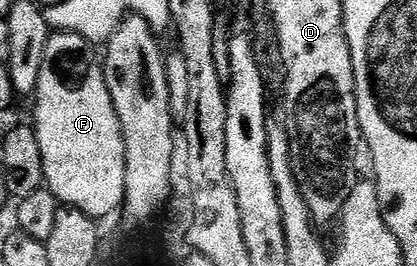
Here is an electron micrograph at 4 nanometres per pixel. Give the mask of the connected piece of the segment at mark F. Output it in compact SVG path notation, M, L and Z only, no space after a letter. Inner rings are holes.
M52 32L48 38L46 54L42 58L42 74L34 93L36 120L34 127L38 146L42 150L44 183L56 195L61 205L82 210L93 218L119 213L126 190L126 150L122 126L106 86L103 63L92 53L93 45L77 32Z

